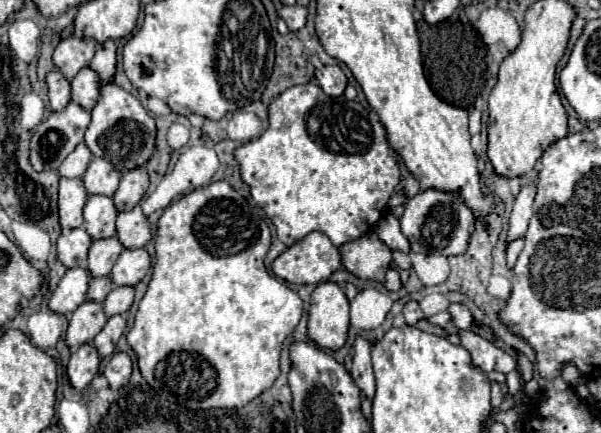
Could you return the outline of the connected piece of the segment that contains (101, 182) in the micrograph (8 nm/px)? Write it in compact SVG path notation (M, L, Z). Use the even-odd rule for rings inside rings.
M93 158L83 176L89 194L113 196L119 186L119 180L121 180L121 172L105 158Z

